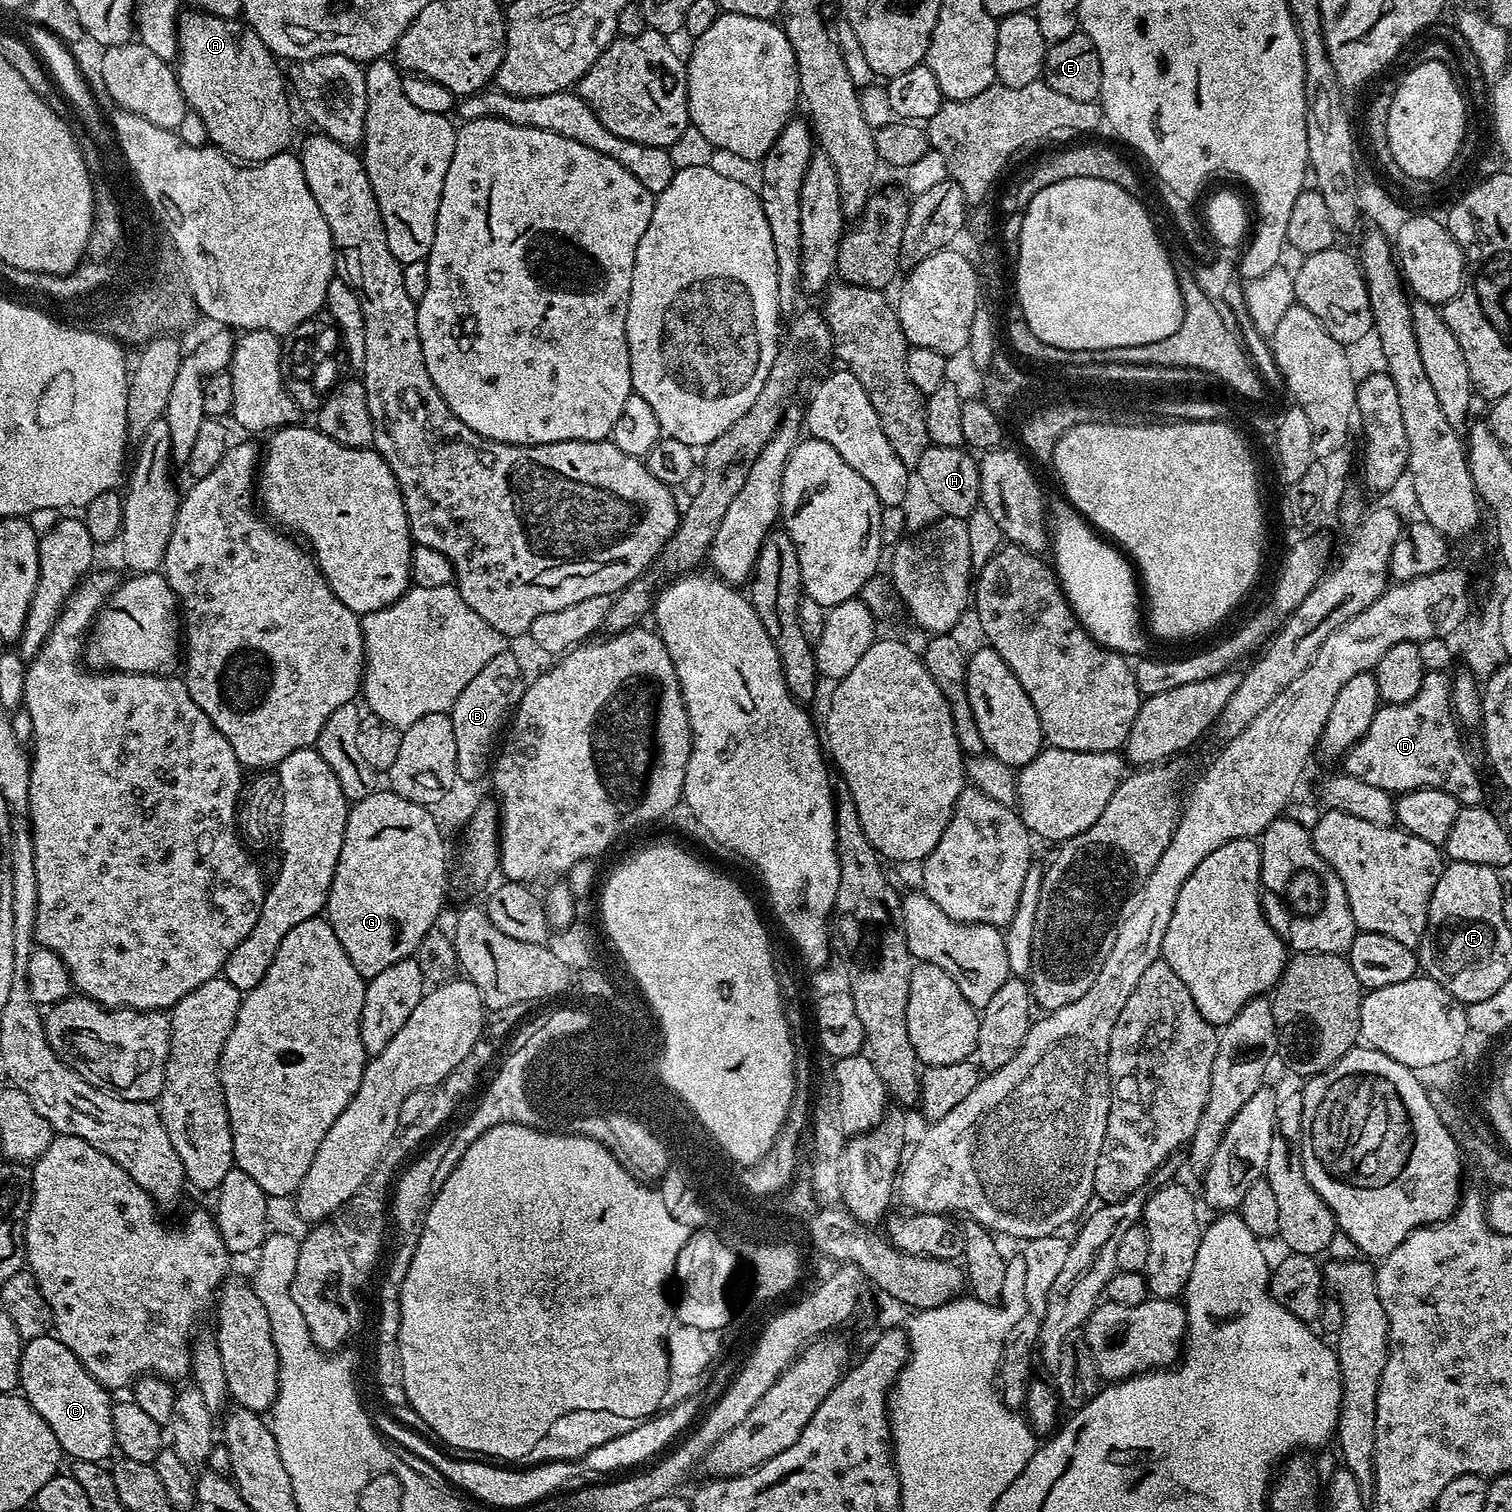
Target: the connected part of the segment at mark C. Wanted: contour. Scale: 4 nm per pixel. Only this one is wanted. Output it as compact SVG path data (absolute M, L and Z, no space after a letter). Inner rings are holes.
M55 1335L39 1336L23 1345L18 1388L30 1406L42 1414L46 1426L54 1430L54 1438L58 1438L65 1457L104 1462L114 1452L114 1400L108 1397L111 1396L109 1389L102 1387Z

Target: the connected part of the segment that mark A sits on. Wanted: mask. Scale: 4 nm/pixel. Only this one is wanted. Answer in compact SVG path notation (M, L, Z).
M195 10L181 11L176 25L180 39L180 55L175 65L176 77L189 109L202 118L209 141L221 152L240 162L259 162L289 151L292 140L292 108L290 88L285 73L272 51L258 38L243 19L227 20Z

